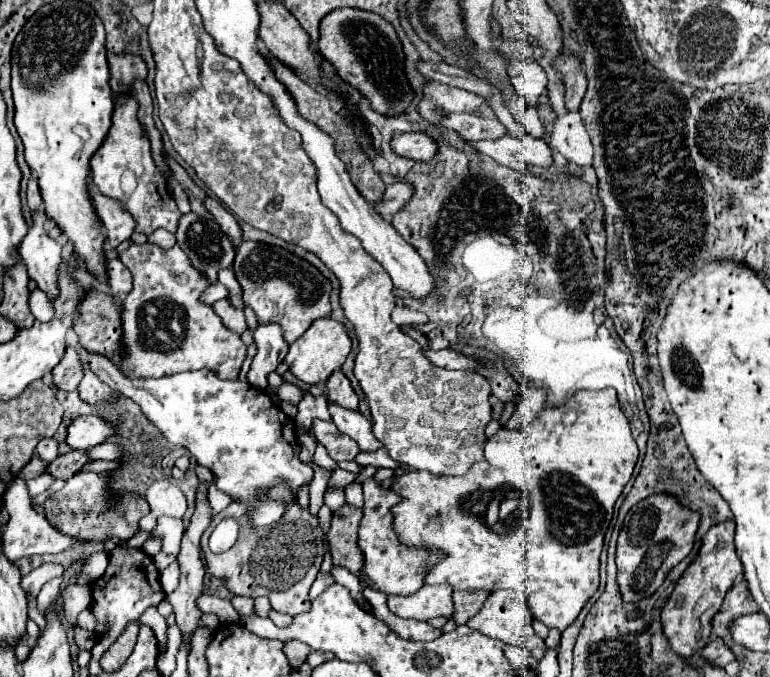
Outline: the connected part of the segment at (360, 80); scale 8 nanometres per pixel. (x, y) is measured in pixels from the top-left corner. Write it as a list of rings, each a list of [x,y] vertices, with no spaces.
[[[340,8],[330,12],[330,16],[324,16],[322,24],[320,24],[320,42],[318,42],[318,52],[332,62],[332,66],[336,68],[338,76],[348,82],[350,86],[354,86],[356,90],[360,90],[370,102],[372,108],[380,114],[386,116],[398,116],[406,110],[406,106],[412,102],[412,90],[408,86],[408,80],[404,76],[404,54],[402,54],[402,44],[394,32],[394,28],[380,18],[374,12],[366,12],[366,10],[358,10],[358,8]]]

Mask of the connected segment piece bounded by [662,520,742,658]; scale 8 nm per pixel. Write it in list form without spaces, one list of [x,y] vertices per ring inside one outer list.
[[[732,520],[710,528],[710,532],[702,538],[698,558],[686,568],[666,606],[662,608],[662,628],[668,644],[684,658],[698,654],[710,642],[710,620],[718,612],[724,594],[730,590],[734,578],[742,574],[742,564],[734,548],[734,530],[736,524]]]

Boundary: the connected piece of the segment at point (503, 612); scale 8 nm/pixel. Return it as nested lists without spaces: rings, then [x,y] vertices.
[[[494,590],[484,606],[480,608],[480,612],[468,620],[468,626],[478,630],[480,634],[486,634],[490,638],[496,638],[496,640],[502,640],[504,644],[512,644],[512,646],[520,646],[520,648],[528,648],[534,652],[536,658],[542,658],[544,656],[544,640],[538,638],[532,630],[532,616],[530,616],[530,610],[526,608],[526,604],[518,602],[514,592],[510,590]]]

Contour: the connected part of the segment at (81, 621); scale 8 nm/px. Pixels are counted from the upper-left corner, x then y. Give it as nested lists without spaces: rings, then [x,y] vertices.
[[[87,608],[78,615],[77,625],[85,630],[94,632],[96,627],[96,618],[94,618],[94,615]]]

